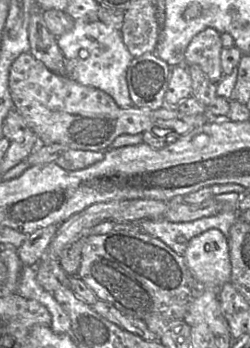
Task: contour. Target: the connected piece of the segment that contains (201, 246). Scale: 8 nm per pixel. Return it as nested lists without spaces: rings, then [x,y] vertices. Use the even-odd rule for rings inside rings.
[[[218,229],[194,237],[184,259],[194,278],[206,288],[220,288],[231,280],[228,238]]]

